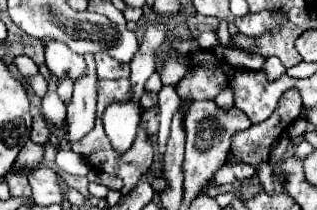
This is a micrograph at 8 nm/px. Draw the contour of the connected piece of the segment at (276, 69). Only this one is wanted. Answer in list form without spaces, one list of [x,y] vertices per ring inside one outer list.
[[[269,57],[267,61],[265,61],[265,67],[261,69],[263,73],[265,73],[265,77],[269,79],[269,81],[275,81],[277,77],[281,77],[283,73],[285,73],[285,67],[283,67],[283,63],[277,57]]]

